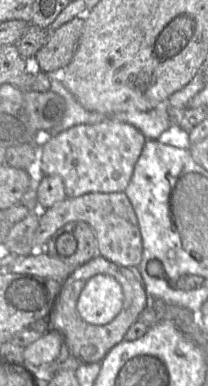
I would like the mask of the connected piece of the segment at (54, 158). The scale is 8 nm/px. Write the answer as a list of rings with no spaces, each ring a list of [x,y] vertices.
[[[106,119],[96,124],[75,125],[43,138],[39,151],[41,168],[45,176],[59,175],[63,179],[69,198],[94,192],[123,192],[132,178],[146,141],[140,130],[118,120]]]

